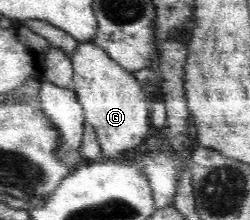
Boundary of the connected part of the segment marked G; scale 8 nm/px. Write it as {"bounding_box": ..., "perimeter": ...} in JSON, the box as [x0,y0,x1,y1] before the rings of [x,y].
{"bounding_box":[72,40,151,159],"perimeter":[[[91,40],[80,42],[72,54],[73,78],[72,88],[77,93],[77,98],[85,114],[85,122],[89,123],[96,132],[99,147],[101,147],[100,159],[118,159],[123,155],[134,152],[137,146],[143,144],[151,132],[150,121],[151,107],[147,101],[147,95],[143,87],[133,73],[117,64],[115,60]]]}

